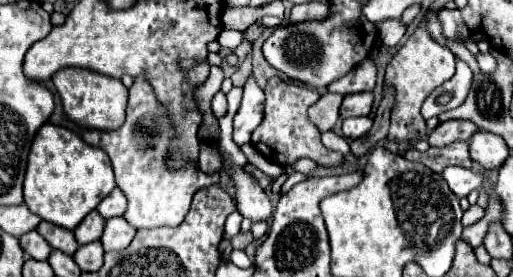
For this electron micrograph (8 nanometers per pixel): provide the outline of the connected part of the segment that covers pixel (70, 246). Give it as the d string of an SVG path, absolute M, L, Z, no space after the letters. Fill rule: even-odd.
M40 222L38 228L36 228L42 238L56 250L62 250L64 254L74 254L78 250L78 242L74 238L74 232L72 230L66 230L62 226L56 226L56 224L50 224L50 222Z

